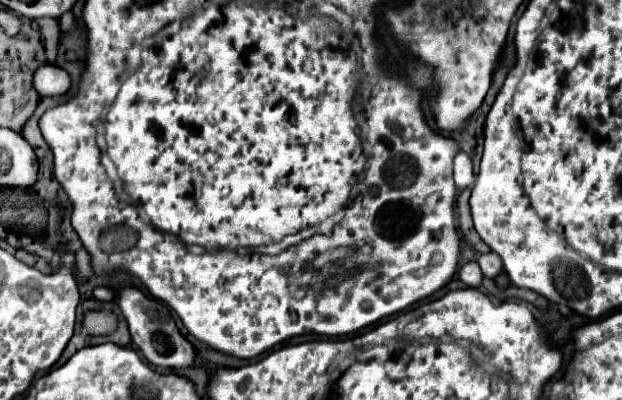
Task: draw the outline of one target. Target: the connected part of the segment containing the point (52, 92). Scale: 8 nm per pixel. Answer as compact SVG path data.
M43 65L37 69L33 85L41 97L61 97L71 89L71 77L61 67Z

